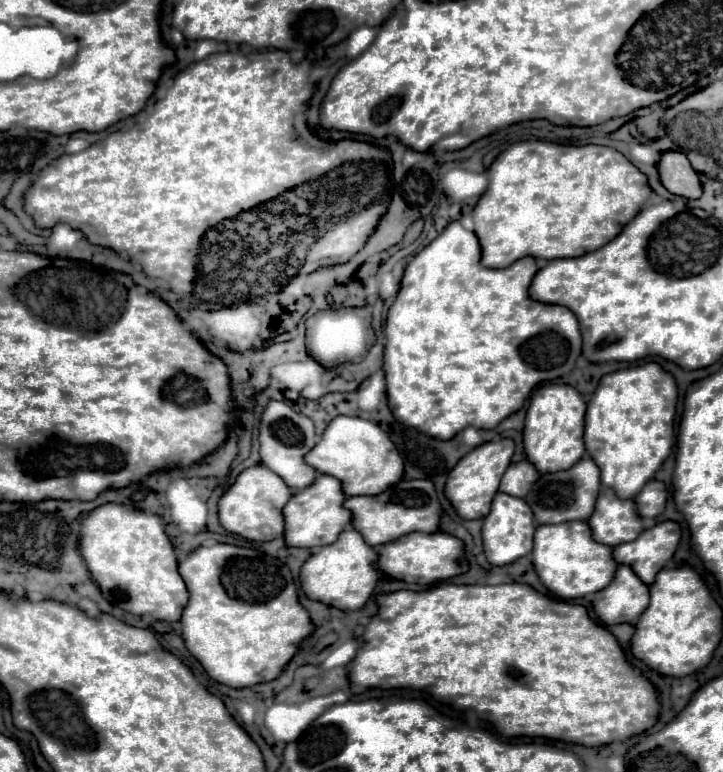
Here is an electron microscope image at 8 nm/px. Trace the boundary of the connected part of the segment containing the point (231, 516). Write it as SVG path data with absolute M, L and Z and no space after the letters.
M264 465L250 467L242 471L236 479L236 483L224 493L224 497L218 501L218 517L222 527L228 533L242 535L250 541L272 541L282 537L282 507L286 505L286 499L294 495L274 471L270 471Z

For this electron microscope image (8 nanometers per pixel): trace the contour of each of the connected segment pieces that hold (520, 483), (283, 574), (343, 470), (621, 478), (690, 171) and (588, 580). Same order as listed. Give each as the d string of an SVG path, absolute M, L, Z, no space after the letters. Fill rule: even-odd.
M530 461L512 463L500 483L500 491L514 495L514 497L526 497L530 487L538 481L538 469Z
M214 543L210 547L192 551L184 561L180 561L178 571L190 591L190 601L180 621L186 647L202 663L212 679L228 687L242 689L274 681L298 653L300 643L316 629L308 611L300 603L298 587L290 577L288 565L270 555L264 555L258 549Z
M340 415L332 419L318 445L306 455L306 463L310 463L318 473L340 479L348 497L378 495L404 477L404 459L388 433L382 431L376 423L360 417Z
M656 361L608 373L600 379L586 411L584 443L600 467L602 485L612 487L620 499L632 499L662 467L674 445L674 415L678 387L674 377Z
M666 151L658 161L662 185L686 199L700 199L702 197L702 183L698 171L690 165L688 157L682 151Z
M570 521L558 525L538 525L534 533L532 563L540 581L562 599L578 599L594 591L602 591L610 579L614 579L614 567L618 563L612 557L612 547L602 547L590 539L590 527L586 521Z

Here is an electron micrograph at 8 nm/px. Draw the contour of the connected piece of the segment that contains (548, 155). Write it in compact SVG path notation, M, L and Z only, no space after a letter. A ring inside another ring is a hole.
M550 141L514 143L504 153L500 153L498 159L492 163L490 175L488 175L488 189L480 197L480 201L474 209L474 233L478 235L480 245L482 245L482 265L484 267L510 267L514 261L518 261L526 255L532 255L536 259L560 259L560 257L580 257L590 251L596 251L598 247L604 247L606 243L610 243L610 239L614 239L614 235L618 235L618 231L622 231L622 227L626 227L626 223L630 223L630 219L634 219L634 215L638 215L642 205L652 195L654 195L654 191L648 185L648 177L638 167L634 167L620 151L616 151L612 147L602 147L602 145L574 147L574 145L558 145L558 143L550 143Z

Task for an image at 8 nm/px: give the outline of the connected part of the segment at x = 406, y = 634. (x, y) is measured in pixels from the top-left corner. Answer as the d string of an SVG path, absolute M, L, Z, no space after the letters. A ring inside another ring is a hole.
M440 583L434 587L428 587L424 591L396 591L388 595L378 595L380 611L372 617L370 625L364 627L362 639L366 645L358 651L356 659L350 663L350 681L352 691L362 693L368 687L406 687L406 689L420 689L428 691L438 701L450 703L458 709L474 709L480 713L482 719L490 721L502 735L506 737L546 737L586 747L600 747L614 741L626 741L634 735L640 735L656 725L660 717L660 693L658 689L646 679L634 665L628 663L626 653L622 651L618 639L600 623L596 623L586 607L572 605L566 601L556 601L552 597L546 597L532 589L530 585L522 583L510 583L510 585L452 585L452 583Z

